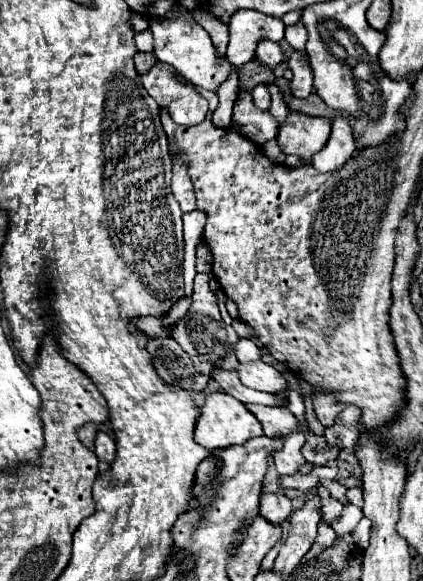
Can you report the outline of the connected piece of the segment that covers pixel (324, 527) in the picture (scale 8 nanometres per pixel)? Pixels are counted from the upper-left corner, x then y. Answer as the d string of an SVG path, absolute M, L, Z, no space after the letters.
M321 521L318 526L315 542L322 547L327 547L333 544L336 538L337 534L335 533L335 531L328 524Z

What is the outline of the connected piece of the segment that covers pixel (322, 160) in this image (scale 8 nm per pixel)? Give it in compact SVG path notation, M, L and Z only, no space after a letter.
M335 117L327 145L319 153L311 155L309 159L303 159L303 163L311 161L311 165L317 171L327 173L345 165L353 157L353 151L355 151L355 141L349 121L345 117Z

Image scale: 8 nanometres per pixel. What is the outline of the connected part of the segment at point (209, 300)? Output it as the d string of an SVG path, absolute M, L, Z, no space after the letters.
M197 273L195 277L195 291L193 291L193 303L191 309L185 317L179 319L179 323L173 327L171 337L191 355L195 367L205 373L211 375L211 371L215 367L227 367L227 369L237 369L239 361L233 353L233 347L239 341L239 335L235 333L233 327L225 325L221 315L219 315L219 307L217 307L217 297L215 293L209 289L209 275L207 273Z

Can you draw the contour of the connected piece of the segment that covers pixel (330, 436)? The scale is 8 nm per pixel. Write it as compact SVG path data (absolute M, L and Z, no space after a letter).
M347 407L339 419L337 425L329 427L325 431L325 439L329 445L339 447L343 453L353 455L357 441L359 441L359 409L357 407Z

